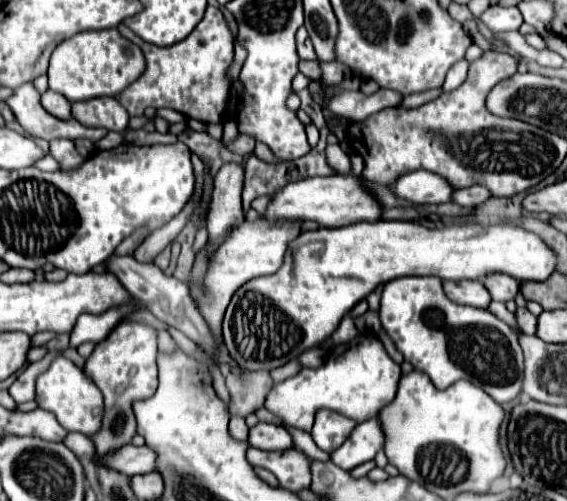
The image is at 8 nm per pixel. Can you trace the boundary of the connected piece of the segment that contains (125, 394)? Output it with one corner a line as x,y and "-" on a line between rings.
118,323
112,333
96,343
92,355
84,363
84,373
92,377
94,385
104,395
104,407
106,407
106,417
104,421
118,421
118,437
92,437
96,443
96,455
104,455
112,449
118,449
126,443
132,441
136,435
136,419
132,411
132,401
136,399
146,399
156,391
158,385
158,369
156,369
156,331
144,323

